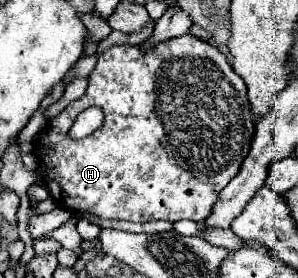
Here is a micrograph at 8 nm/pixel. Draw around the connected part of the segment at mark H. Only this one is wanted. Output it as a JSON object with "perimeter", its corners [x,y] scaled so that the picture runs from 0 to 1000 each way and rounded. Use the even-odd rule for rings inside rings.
{"perimeter":[[[628,122],[628,129],[601,129],[560,151],[540,151],[534,165],[520,165],[507,187],[493,187],[487,201],[466,187],[460,165],[433,165],[433,158],[406,158],[406,165],[379,165],[366,180],[352,180],[332,216],[319,252],[299,273],[299,309],[285,324],[285,338],[265,360],[245,360],[198,417],[185,417],[158,460],[131,482],[131,504],[144,496],[164,525],[171,547],[151,561],[144,576],[144,633],[151,633],[151,669],[171,691],[171,705],[185,712],[185,727],[211,748],[232,748],[245,763],[312,763],[332,784],[359,784],[359,791],[433,791],[433,799],[513,799],[513,791],[567,791],[567,799],[594,799],[614,784],[654,791],[654,799],[681,799],[701,763],[715,727],[728,719],[735,691],[795,633],[822,561],[836,554],[836,525],[842,525],[842,496],[849,496],[856,453],[849,453],[849,410],[842,410],[842,381],[829,360],[829,309],[815,295],[815,281],[775,245],[775,230],[762,223],[755,194],[742,194],[721,165]],[[305,381],[332,381],[352,410],[346,453],[332,468],[319,468],[305,489],[279,496],[279,504],[232,504],[225,475],[238,460],[238,446],[252,439],[258,410],[305,388]]]}

